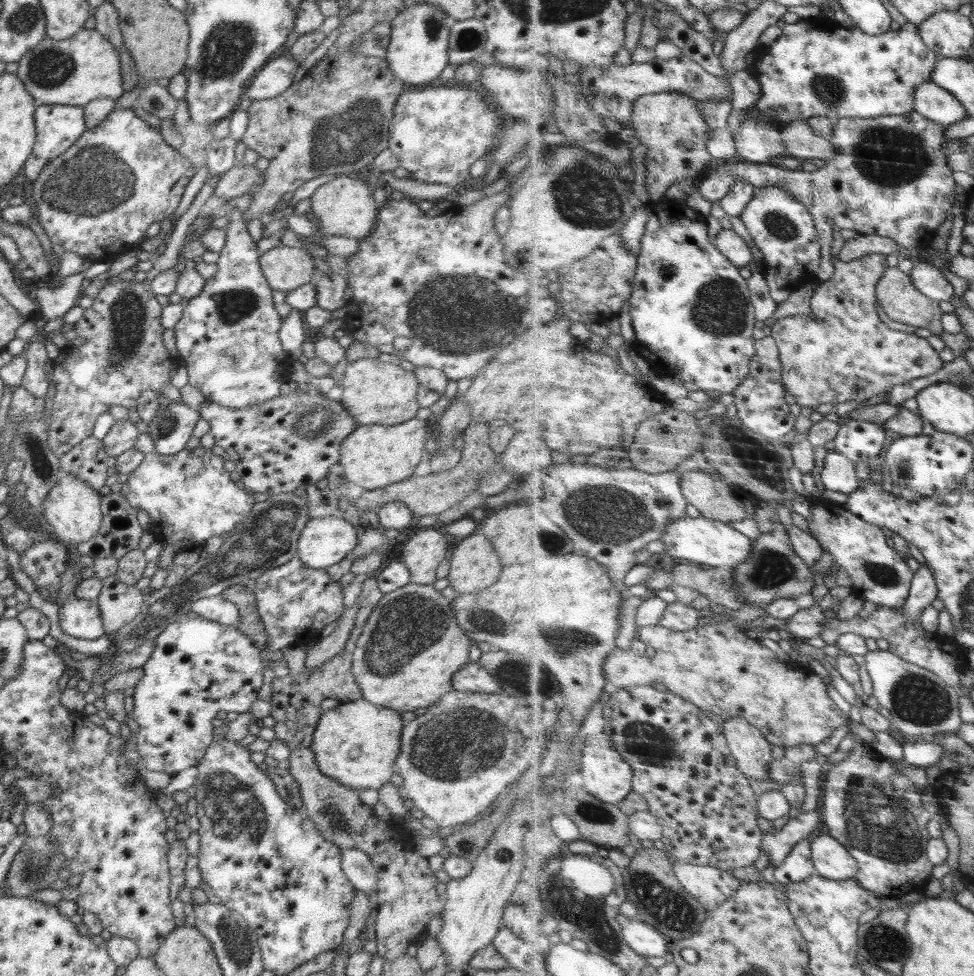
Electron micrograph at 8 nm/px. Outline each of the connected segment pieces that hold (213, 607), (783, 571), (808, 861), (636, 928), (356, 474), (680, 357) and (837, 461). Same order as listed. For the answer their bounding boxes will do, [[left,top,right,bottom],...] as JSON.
[[189,595,240,628],[734,518,816,608],[775,839,817,886],[619,914,673,956],[340,417,428,490],[630,200,758,393],[821,449,861,495]]

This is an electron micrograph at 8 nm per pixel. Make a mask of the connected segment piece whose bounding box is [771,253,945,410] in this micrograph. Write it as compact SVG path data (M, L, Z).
M874 253L858 260L846 262L840 256L834 261L835 273L827 282L814 287L811 300L813 313L809 315L794 315L778 319L771 330L781 350L783 360L783 383L795 402L812 409L820 404L840 404L856 400L862 403L878 394L887 393L894 386L908 384L917 378L935 375L945 367L940 351L936 350L928 337L923 338L915 333L909 334L896 328L891 328L882 322L876 302L878 303L877 287L887 274L888 255Z

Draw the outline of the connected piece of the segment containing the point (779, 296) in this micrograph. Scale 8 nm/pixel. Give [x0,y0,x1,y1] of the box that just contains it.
[741,187,822,304]

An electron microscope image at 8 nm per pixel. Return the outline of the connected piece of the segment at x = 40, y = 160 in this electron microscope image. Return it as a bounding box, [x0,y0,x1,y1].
[24,103,87,183]

